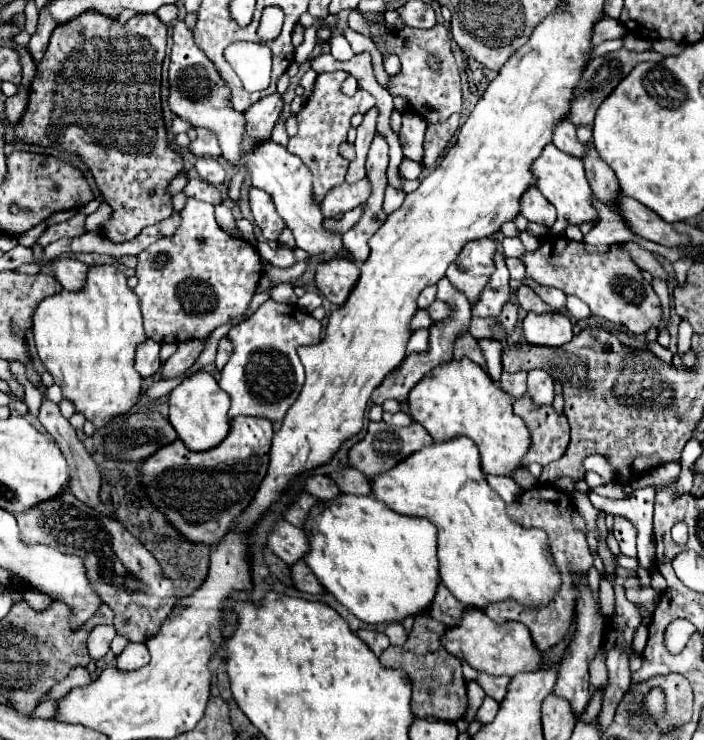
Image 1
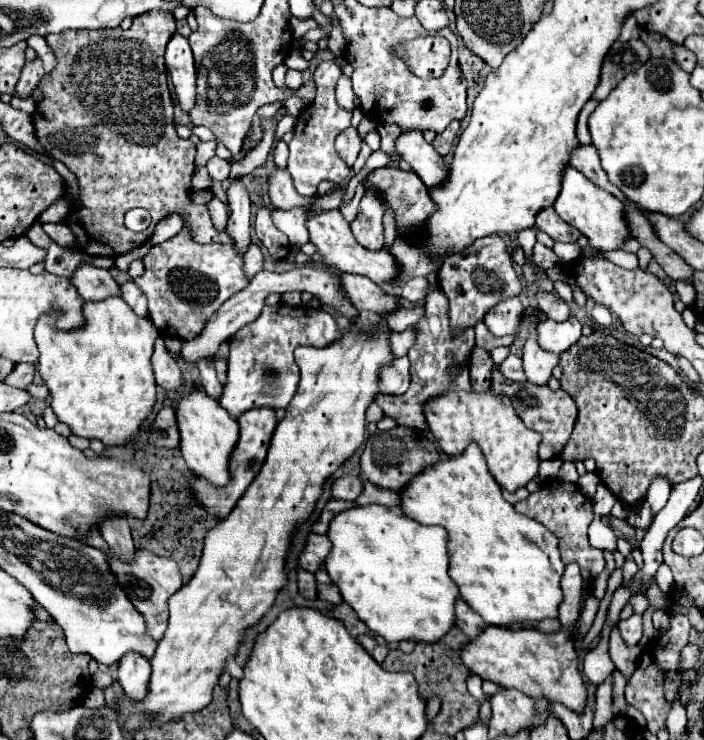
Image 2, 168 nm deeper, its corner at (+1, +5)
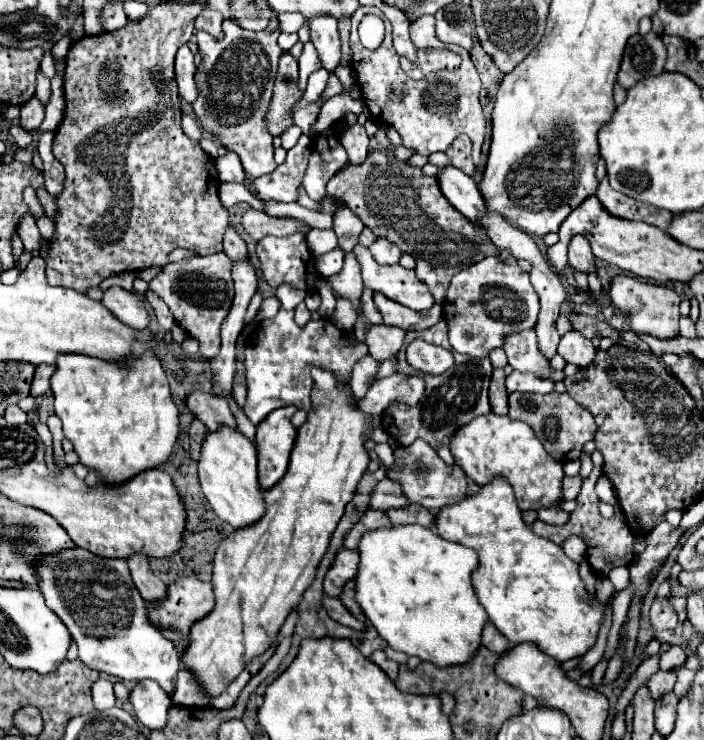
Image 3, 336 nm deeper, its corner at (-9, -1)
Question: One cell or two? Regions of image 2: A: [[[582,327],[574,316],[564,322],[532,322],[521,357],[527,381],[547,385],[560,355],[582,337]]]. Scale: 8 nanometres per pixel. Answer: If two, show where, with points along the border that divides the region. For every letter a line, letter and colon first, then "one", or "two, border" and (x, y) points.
A: two, border (538, 323), (536, 327), (537, 342), (547, 351), (559, 355)

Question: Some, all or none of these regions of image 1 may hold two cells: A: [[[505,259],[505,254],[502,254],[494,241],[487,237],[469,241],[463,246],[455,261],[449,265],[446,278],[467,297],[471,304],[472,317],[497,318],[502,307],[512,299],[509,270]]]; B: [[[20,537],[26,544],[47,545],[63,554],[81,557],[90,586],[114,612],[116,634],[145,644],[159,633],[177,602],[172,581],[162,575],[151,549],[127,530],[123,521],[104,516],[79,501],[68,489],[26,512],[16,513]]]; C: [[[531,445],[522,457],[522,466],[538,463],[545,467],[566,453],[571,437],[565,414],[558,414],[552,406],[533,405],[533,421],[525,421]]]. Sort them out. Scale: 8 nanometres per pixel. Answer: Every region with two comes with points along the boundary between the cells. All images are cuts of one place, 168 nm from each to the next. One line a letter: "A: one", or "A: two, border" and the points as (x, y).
A: two, border (498, 249), (493, 254), (493, 271), (478, 294), (477, 301), (471, 304)
B: one
C: one

